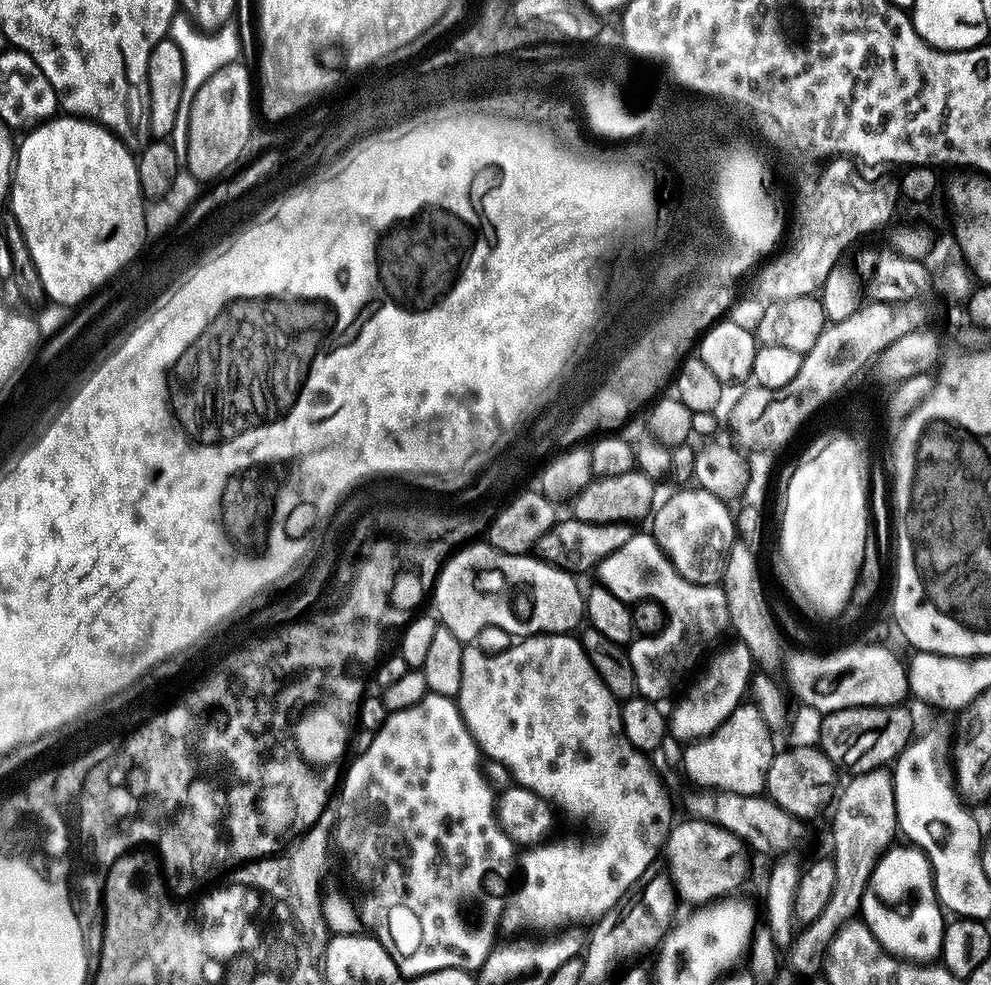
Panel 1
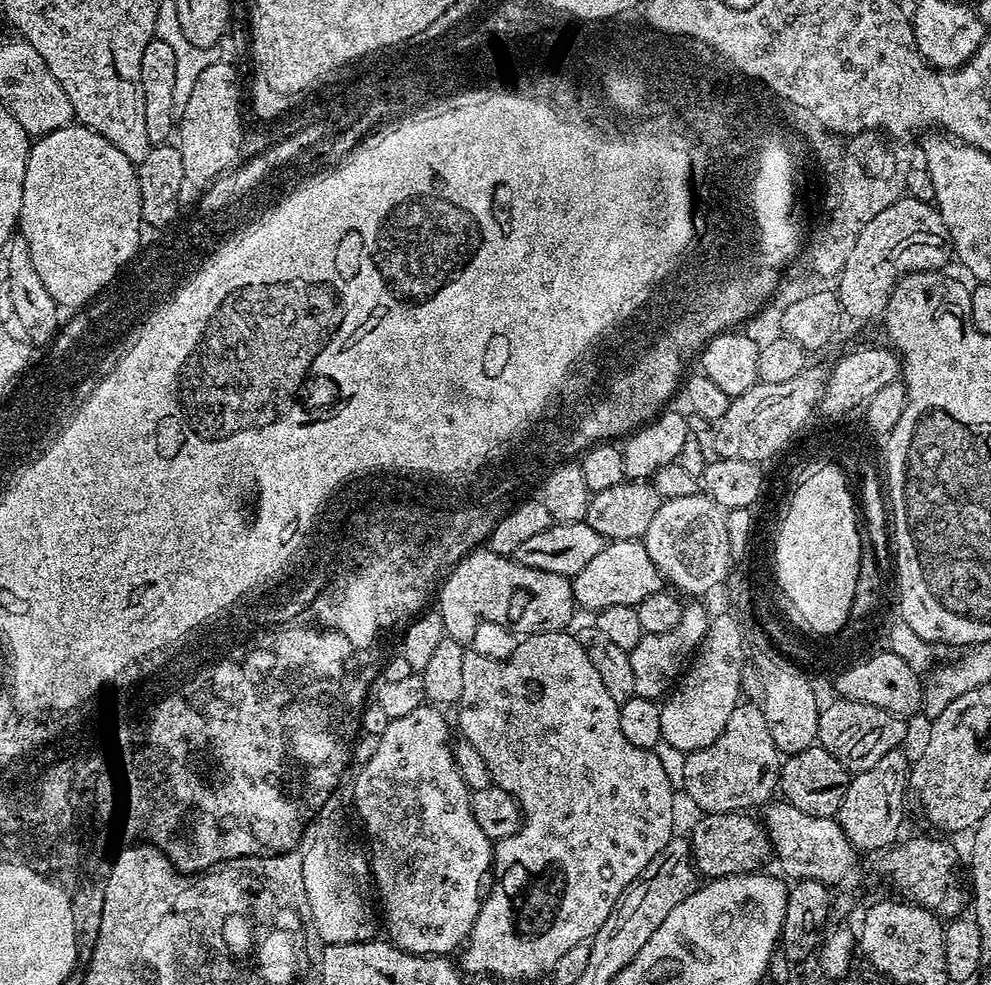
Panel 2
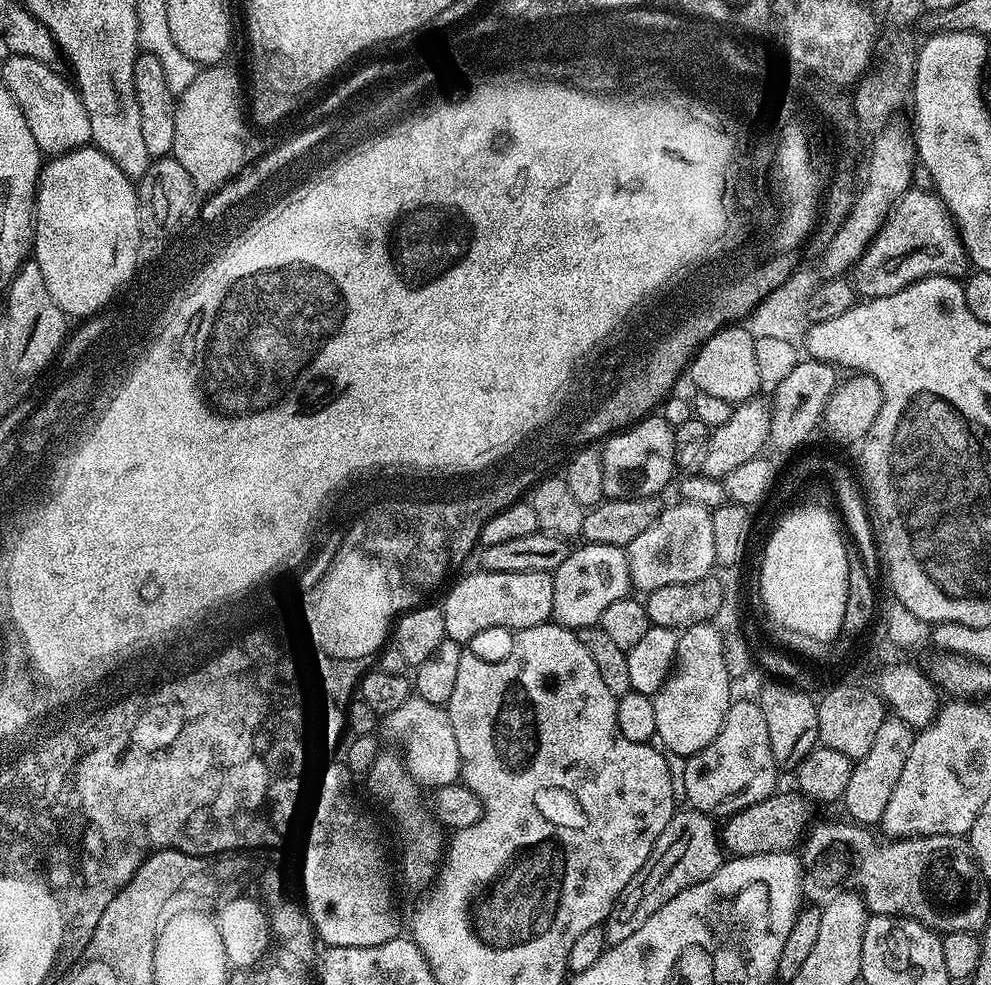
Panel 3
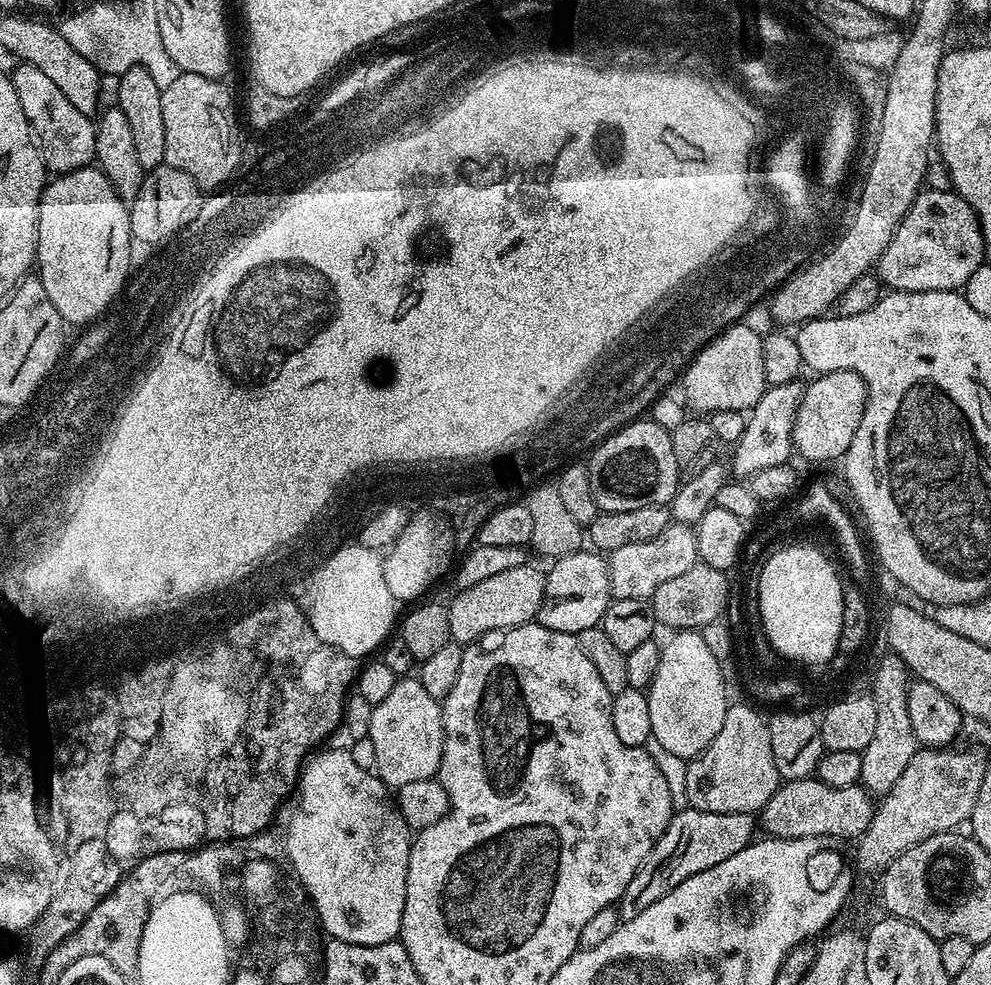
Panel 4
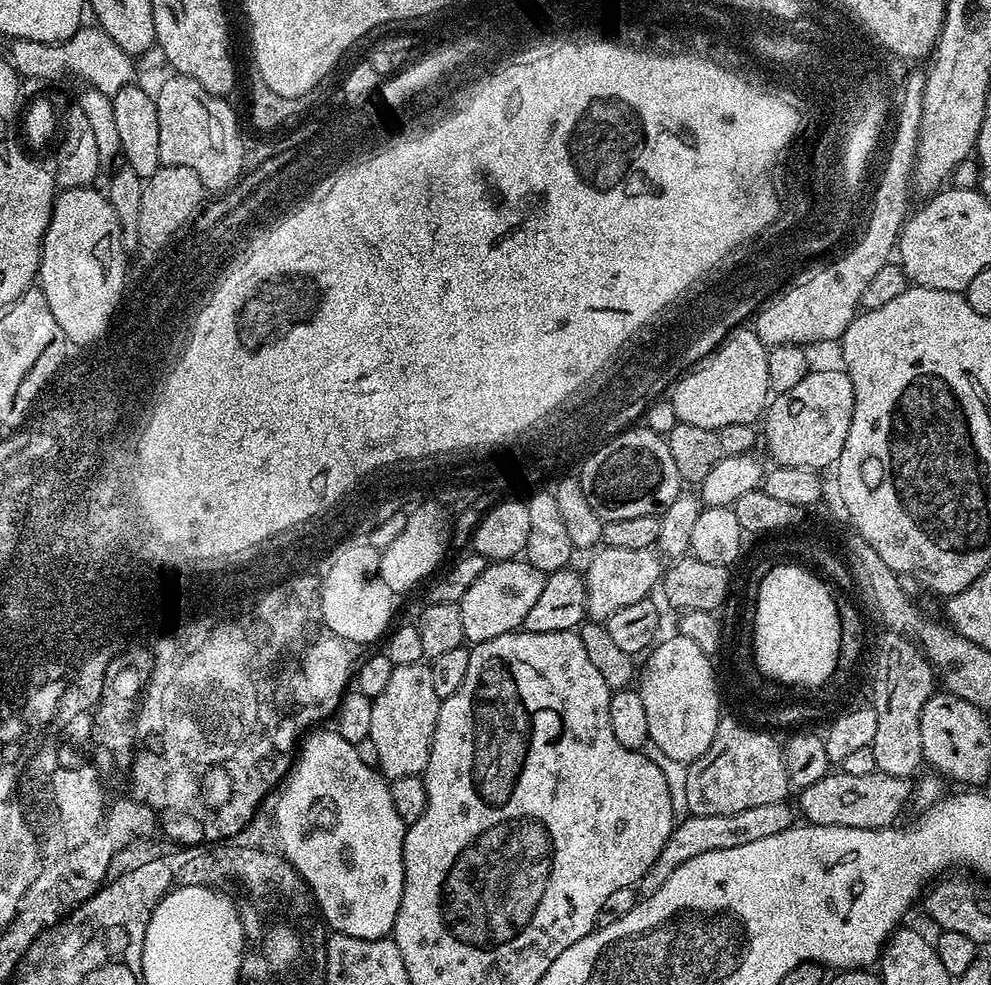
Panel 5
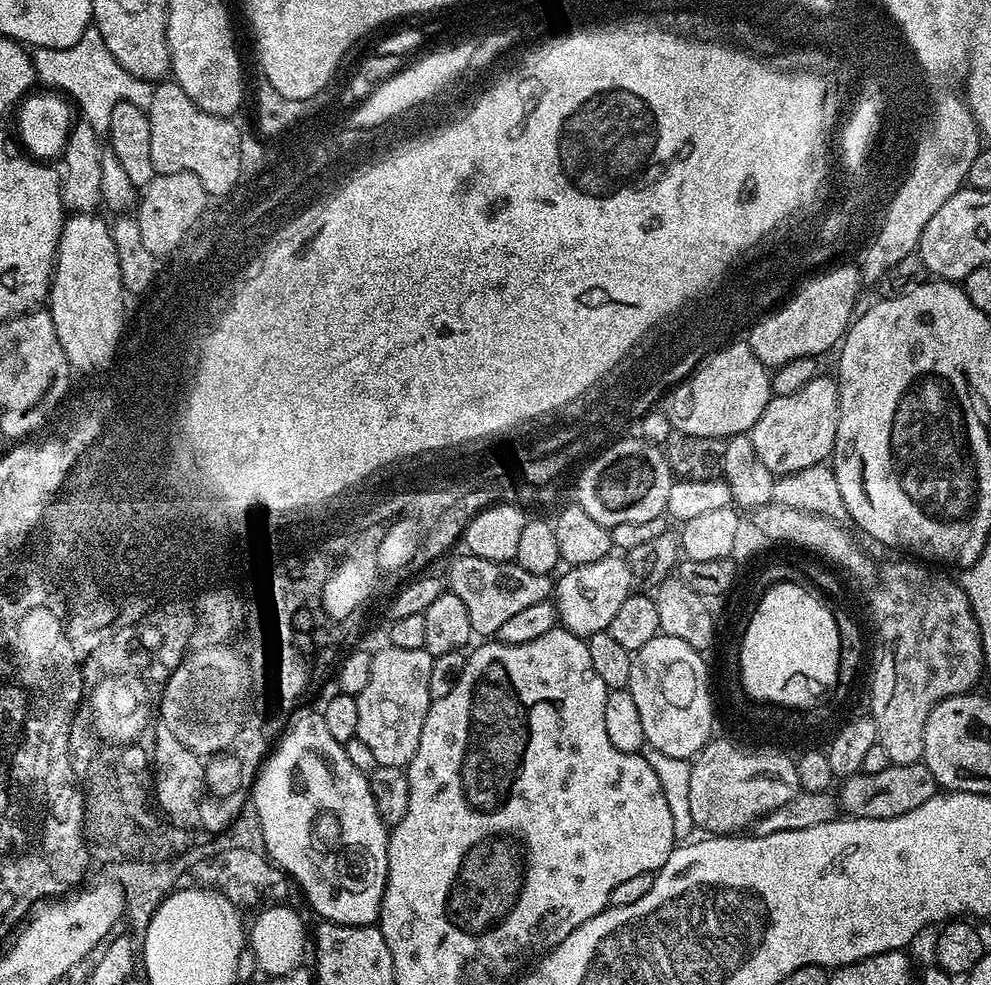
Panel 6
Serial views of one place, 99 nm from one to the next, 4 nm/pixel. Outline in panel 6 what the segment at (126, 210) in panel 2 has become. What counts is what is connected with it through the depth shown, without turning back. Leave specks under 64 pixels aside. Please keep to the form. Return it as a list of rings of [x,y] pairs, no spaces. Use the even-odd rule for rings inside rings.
[[[80,210],[65,219],[64,229],[56,247],[56,266],[52,274],[52,286],[50,289],[50,311],[54,322],[54,330],[58,334],[58,342],[61,343],[64,353],[67,356],[72,356],[72,360],[83,368],[86,366],[96,368],[96,364],[104,364],[104,360],[108,360],[108,355],[112,352],[112,344],[116,344],[116,331],[120,328],[120,296],[123,294],[122,274],[118,270],[118,250],[114,250],[112,229],[107,219],[104,221],[102,217],[96,215],[100,214],[93,214],[88,210]]]

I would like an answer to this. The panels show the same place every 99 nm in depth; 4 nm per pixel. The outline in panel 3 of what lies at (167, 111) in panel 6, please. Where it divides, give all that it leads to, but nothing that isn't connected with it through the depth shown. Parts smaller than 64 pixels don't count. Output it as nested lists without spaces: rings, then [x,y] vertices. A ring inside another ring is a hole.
[[[201,67],[194,82],[174,100],[174,146],[170,156],[190,174],[190,182],[200,194],[224,187],[246,164],[246,112],[240,109],[240,80],[224,67]]]

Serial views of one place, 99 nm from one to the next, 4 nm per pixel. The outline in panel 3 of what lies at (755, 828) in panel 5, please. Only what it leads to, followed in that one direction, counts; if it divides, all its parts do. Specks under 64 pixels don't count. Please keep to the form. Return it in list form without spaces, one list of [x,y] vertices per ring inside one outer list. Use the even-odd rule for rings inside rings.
[[[677,811],[666,830],[662,830],[658,842],[654,842],[650,858],[642,866],[642,870],[638,870],[638,874],[630,878],[626,890],[622,890],[617,898],[612,913],[603,925],[604,939],[609,945],[626,942],[626,938],[630,938],[630,934],[634,934],[634,930],[638,930],[638,926],[642,926],[642,922],[646,922],[646,918],[654,914],[654,910],[666,906],[666,902],[670,902],[674,894],[698,882],[706,882],[710,874],[720,869],[722,845],[717,821],[703,812],[687,811]]]

